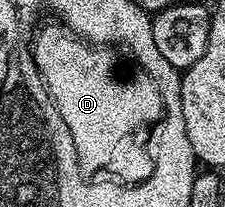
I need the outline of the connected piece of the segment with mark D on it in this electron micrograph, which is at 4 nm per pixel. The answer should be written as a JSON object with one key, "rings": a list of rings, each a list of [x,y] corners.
{"rings":[[[62,23],[45,26],[44,29],[36,35],[35,46],[30,46],[29,52],[39,72],[39,78],[43,80],[43,86],[47,88],[47,94],[53,99],[57,115],[61,115],[61,119],[65,119],[65,127],[69,127],[69,135],[73,135],[73,147],[77,155],[77,163],[84,174],[112,173],[113,176],[120,177],[120,179],[123,180],[120,182],[123,183],[138,183],[149,179],[149,175],[155,166],[153,156],[153,130],[163,117],[163,96],[161,95],[161,91],[157,91],[157,83],[153,83],[151,76],[134,63],[128,63],[128,65],[126,65],[126,63],[115,54],[118,52],[116,52],[114,48],[100,47],[92,45],[82,39],[77,39],[75,34]]]}

